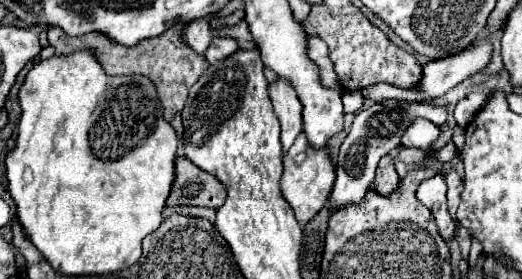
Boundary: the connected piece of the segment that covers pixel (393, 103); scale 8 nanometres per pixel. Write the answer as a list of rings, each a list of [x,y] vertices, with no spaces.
[[[387,100],[387,102],[371,104],[371,106],[367,106],[367,108],[363,108],[355,114],[353,126],[351,126],[345,142],[339,148],[337,178],[335,178],[333,192],[329,196],[333,210],[343,206],[343,204],[363,200],[365,192],[371,188],[377,162],[401,144],[401,136],[405,134],[405,130],[409,128],[409,124],[413,124],[413,120],[417,116],[423,116],[437,126],[443,126],[447,122],[447,108],[445,106],[435,106],[435,104],[429,104],[429,102]]]

